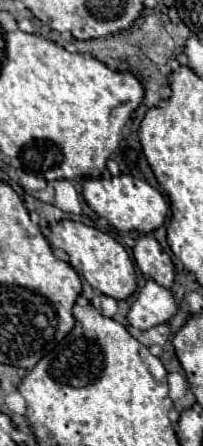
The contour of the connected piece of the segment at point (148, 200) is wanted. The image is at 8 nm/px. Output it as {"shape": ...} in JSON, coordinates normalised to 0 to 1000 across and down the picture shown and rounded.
{"shape":[[[557,395],[557,399],[429,404],[409,417],[409,444],[557,511],[606,516],[606,520],[675,516],[685,525],[734,525],[813,498],[813,484],[833,471],[833,457],[783,426],[734,417],[714,404],[655,399],[655,395]]]}

